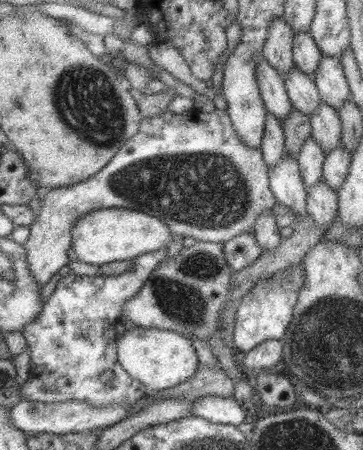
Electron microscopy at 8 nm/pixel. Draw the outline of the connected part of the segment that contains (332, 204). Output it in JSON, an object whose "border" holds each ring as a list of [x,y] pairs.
{"border":[[[324,178],[307,189],[307,213],[319,227],[327,227],[327,230],[332,227],[339,209],[338,201],[337,193],[327,185]]]}

